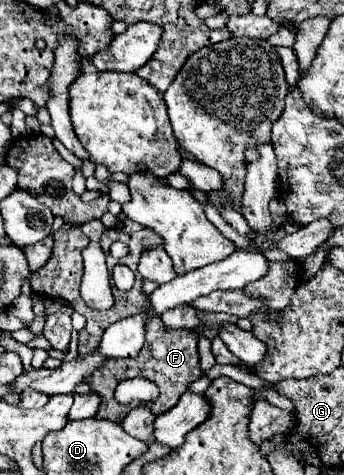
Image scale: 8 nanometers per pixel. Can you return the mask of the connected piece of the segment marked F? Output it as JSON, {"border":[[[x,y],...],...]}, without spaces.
{"border":[[[153,317],[147,325],[147,341],[145,341],[145,347],[143,351],[139,353],[139,357],[135,357],[133,361],[125,361],[125,359],[111,359],[111,361],[105,361],[101,369],[97,369],[89,379],[85,379],[91,389],[101,397],[101,405],[99,405],[99,411],[97,411],[97,419],[109,419],[109,421],[117,421],[121,423],[121,419],[125,417],[127,413],[127,405],[119,405],[113,397],[113,391],[115,387],[125,381],[125,379],[131,379],[131,377],[145,377],[145,379],[151,379],[161,395],[157,401],[153,401],[149,405],[149,409],[159,415],[159,413],[165,413],[167,409],[175,407],[179,397],[187,391],[187,385],[195,379],[199,379],[203,375],[201,367],[199,367],[199,355],[197,355],[197,335],[195,331],[169,331],[163,327],[161,319],[159,317]]]}

